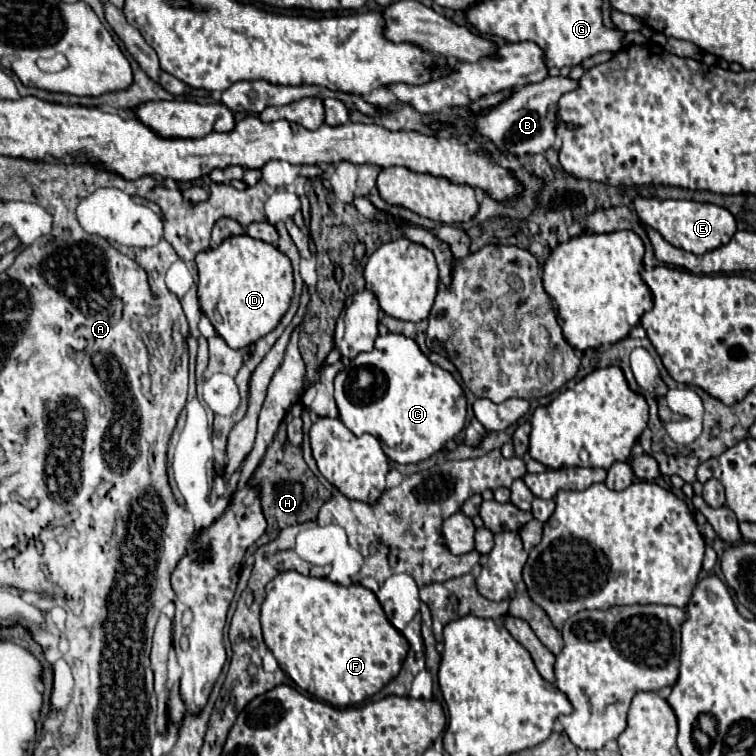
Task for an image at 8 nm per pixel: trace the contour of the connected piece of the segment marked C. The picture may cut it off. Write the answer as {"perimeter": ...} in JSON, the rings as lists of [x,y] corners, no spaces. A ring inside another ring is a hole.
{"perimeter":[[[386,333],[380,335],[370,353],[356,355],[334,379],[334,401],[340,413],[340,421],[356,435],[370,433],[380,439],[382,449],[390,461],[396,463],[418,463],[438,453],[446,441],[456,437],[466,421],[466,397],[452,373],[430,363],[420,351],[414,339],[406,335]]]}

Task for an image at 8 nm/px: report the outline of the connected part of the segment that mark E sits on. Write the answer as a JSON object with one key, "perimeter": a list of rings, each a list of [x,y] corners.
{"perimeter":[[[636,197],[634,209],[644,225],[654,227],[660,235],[674,247],[684,251],[702,255],[712,251],[732,239],[736,233],[736,221],[732,213],[724,207],[712,203],[698,203],[698,201],[684,201],[684,199],[656,199],[656,197]]]}

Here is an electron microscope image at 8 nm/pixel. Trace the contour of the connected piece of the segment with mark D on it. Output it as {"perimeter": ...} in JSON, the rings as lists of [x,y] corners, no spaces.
{"perimeter":[[[248,235],[230,237],[216,249],[196,257],[198,265],[198,303],[208,315],[216,333],[232,349],[244,349],[268,335],[288,311],[294,295],[290,259],[274,245]]]}

